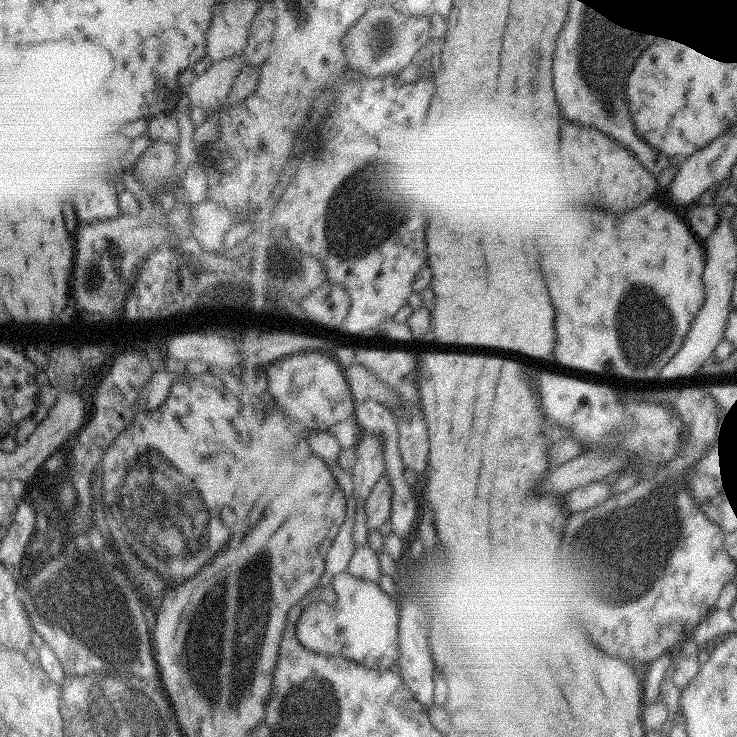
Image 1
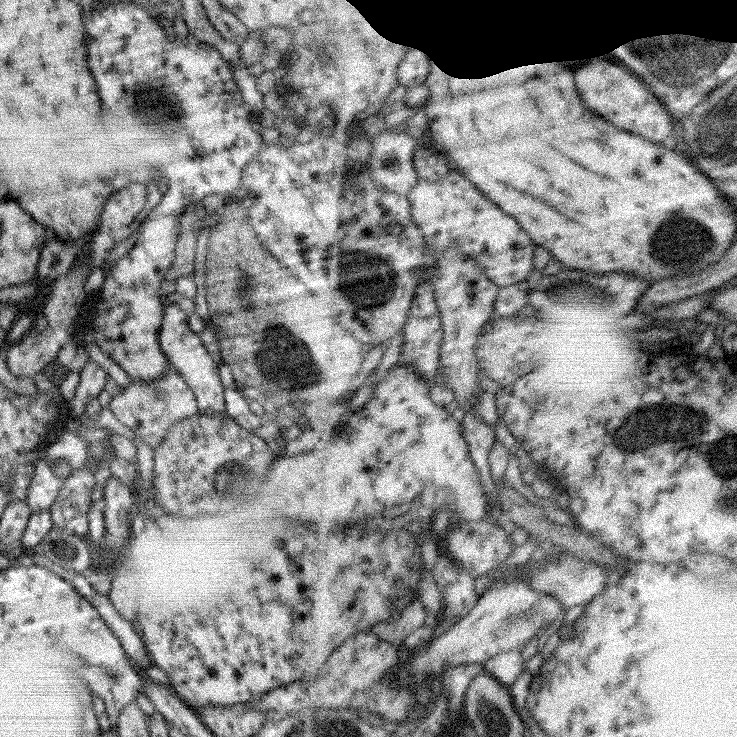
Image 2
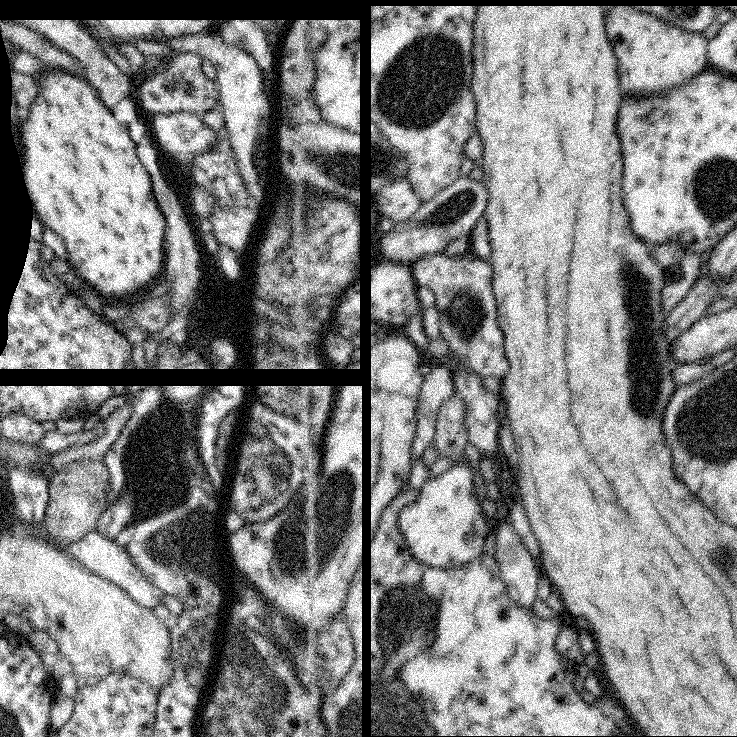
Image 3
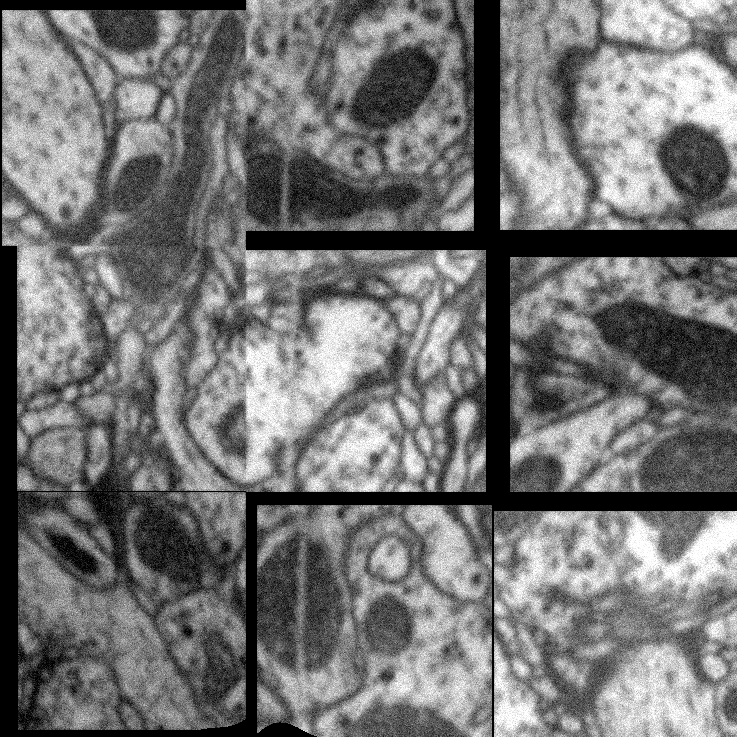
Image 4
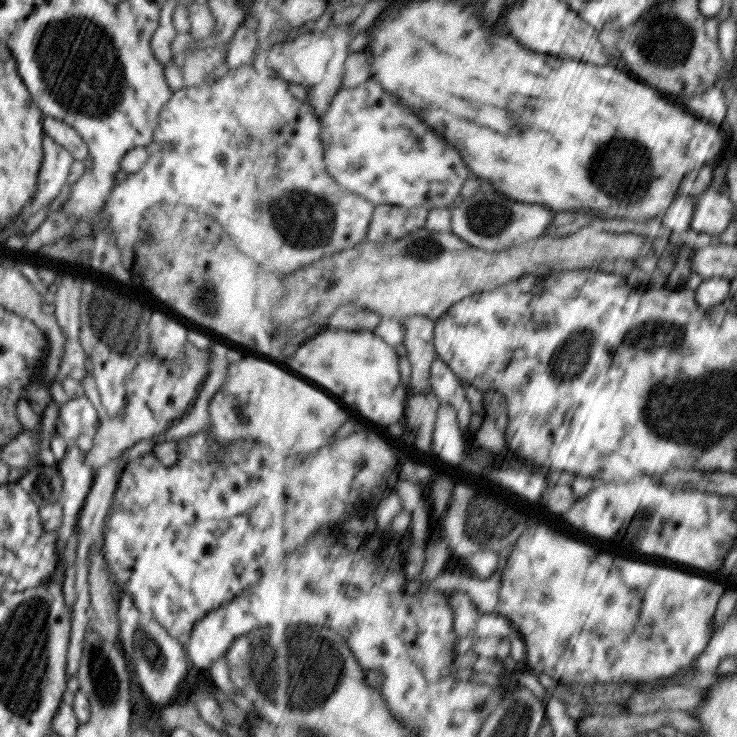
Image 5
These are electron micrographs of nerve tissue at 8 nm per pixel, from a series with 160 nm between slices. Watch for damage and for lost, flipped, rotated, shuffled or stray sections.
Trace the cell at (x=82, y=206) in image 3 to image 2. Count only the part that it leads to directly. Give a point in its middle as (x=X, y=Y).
(x=22, y=74)

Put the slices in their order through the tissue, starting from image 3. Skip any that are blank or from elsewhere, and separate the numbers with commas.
3, 1, 4, 5, 2

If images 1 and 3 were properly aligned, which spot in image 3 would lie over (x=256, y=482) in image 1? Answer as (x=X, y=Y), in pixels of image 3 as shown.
(x=321, y=412)

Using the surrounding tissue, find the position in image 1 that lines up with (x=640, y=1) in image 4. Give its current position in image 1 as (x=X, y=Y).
(x=594, y=134)

